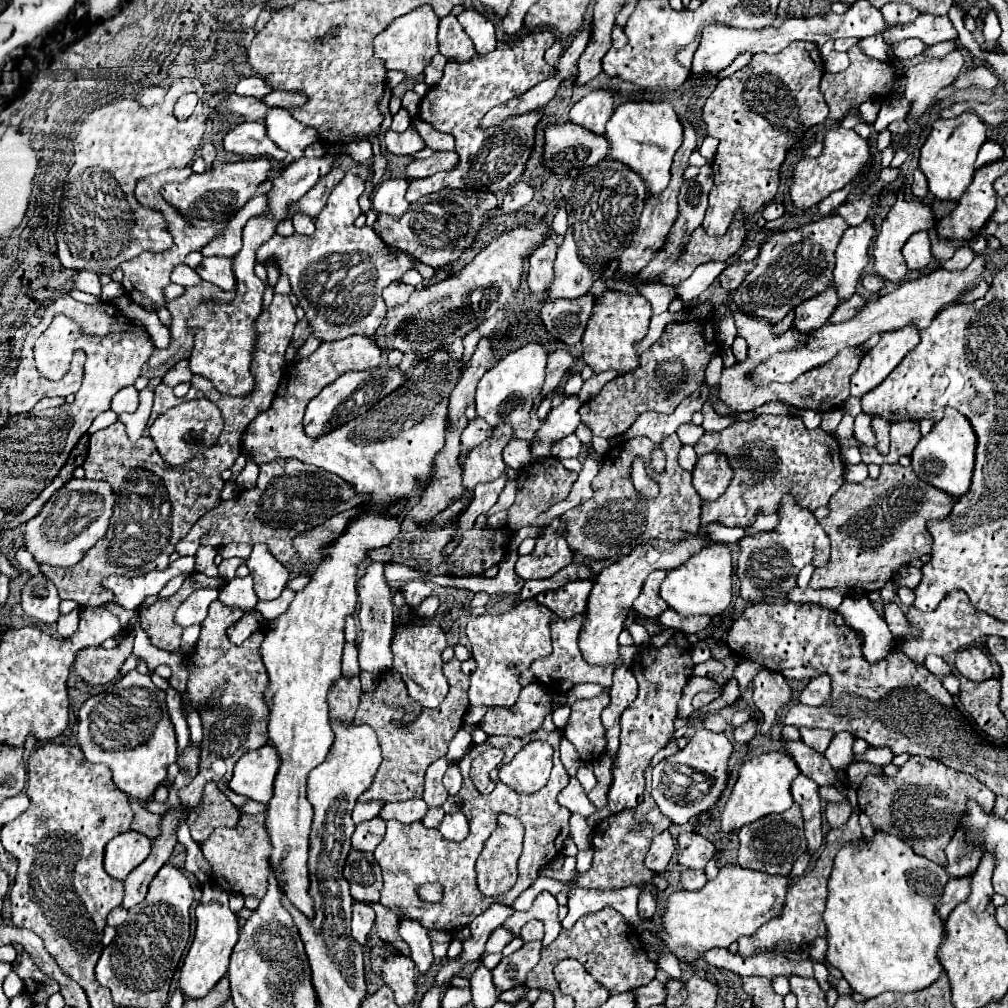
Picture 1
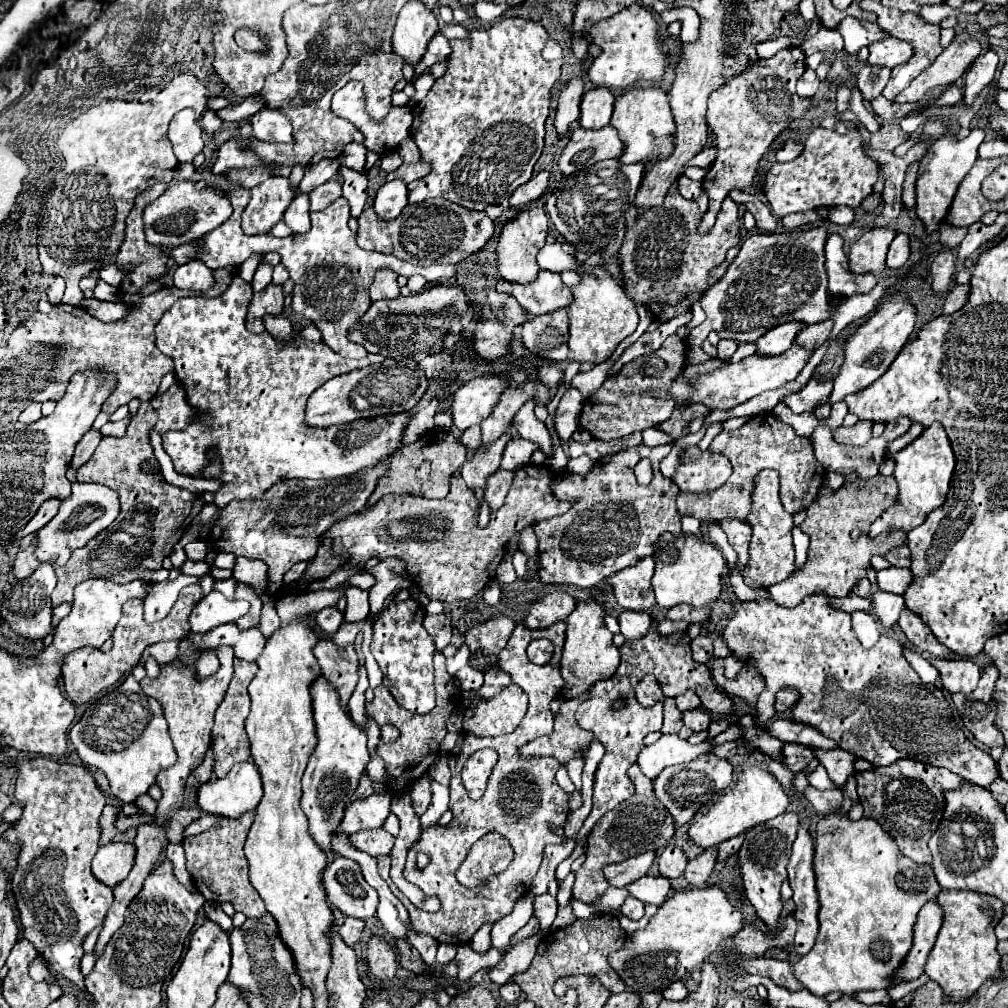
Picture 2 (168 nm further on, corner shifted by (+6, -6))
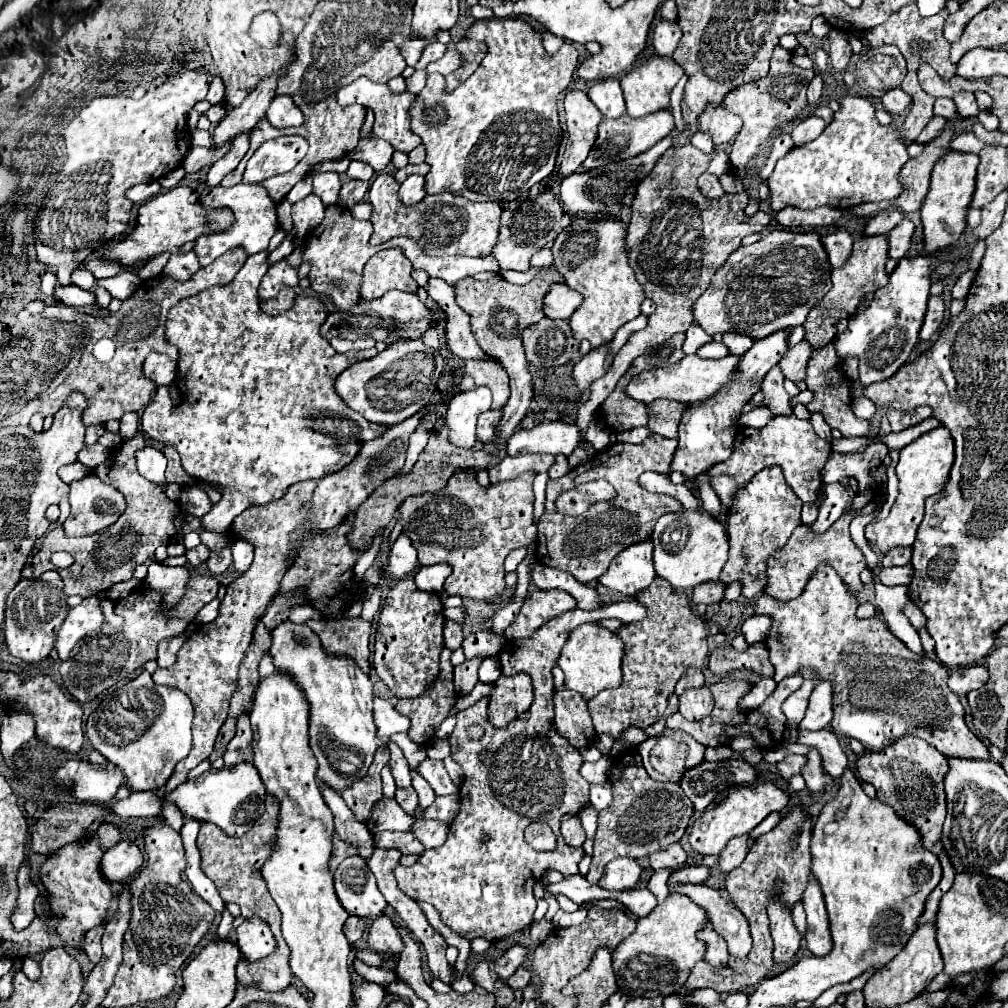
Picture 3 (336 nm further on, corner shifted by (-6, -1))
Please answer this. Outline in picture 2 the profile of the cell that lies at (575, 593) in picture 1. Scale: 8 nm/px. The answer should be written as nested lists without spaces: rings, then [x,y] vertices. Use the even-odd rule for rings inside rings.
[[[564,591],[548,593],[526,609],[522,617],[522,625],[528,629],[550,627],[556,621],[564,621],[574,607],[576,607],[576,601],[568,593]]]

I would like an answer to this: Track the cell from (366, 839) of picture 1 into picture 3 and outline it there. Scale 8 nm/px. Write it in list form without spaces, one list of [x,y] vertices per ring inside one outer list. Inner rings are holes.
[[[378,832],[374,834],[378,848],[396,848],[402,854],[422,854],[424,846],[410,832]]]

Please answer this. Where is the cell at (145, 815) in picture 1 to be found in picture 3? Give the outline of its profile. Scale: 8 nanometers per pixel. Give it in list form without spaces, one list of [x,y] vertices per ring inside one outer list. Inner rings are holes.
[[[100,824],[98,836],[100,836],[100,846],[102,846],[102,850],[108,850],[108,848],[112,848],[116,842],[122,840],[120,830],[118,830],[116,826],[112,826],[112,824]]]

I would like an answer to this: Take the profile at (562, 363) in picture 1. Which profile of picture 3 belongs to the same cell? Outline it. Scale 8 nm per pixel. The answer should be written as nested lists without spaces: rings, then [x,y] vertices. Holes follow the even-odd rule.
[[[466,360],[466,374],[474,378],[476,384],[486,384],[492,390],[492,408],[502,410],[510,396],[510,384],[506,370],[500,366],[500,362],[494,360]]]

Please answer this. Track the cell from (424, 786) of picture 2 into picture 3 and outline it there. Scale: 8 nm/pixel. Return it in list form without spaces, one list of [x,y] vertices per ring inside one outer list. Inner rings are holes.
[[[454,794],[454,796],[438,796],[438,798],[434,800],[434,804],[424,810],[424,818],[450,822],[452,816],[458,814],[458,806],[460,806],[458,794]]]

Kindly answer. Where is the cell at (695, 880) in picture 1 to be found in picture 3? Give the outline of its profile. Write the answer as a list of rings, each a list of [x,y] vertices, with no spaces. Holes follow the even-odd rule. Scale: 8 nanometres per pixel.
[[[736,836],[736,838],[732,838],[728,844],[726,844],[726,848],[724,848],[724,852],[720,852],[720,858],[718,858],[718,868],[722,870],[722,872],[730,872],[730,870],[734,870],[738,864],[742,864],[742,860],[746,858],[746,836]]]

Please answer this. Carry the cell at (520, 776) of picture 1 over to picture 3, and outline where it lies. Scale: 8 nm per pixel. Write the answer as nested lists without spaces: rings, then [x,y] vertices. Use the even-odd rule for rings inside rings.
[[[564,688],[562,692],[554,694],[554,726],[574,748],[588,746],[594,742],[596,732],[592,728],[590,712],[586,708],[586,700],[578,696],[578,692]]]

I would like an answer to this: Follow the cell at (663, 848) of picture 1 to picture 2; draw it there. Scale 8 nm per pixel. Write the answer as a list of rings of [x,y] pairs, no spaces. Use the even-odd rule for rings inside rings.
[[[642,853],[622,863],[610,863],[604,867],[604,877],[612,887],[626,887],[636,879],[644,877],[652,867],[652,861],[654,861],[654,853]]]

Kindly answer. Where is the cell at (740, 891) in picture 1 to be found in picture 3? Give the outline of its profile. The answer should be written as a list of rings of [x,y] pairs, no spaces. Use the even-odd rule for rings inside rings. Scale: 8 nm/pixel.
[[[670,894],[664,904],[658,904],[648,916],[638,920],[634,934],[620,942],[612,954],[618,988],[632,998],[654,998],[680,990],[694,964],[704,958],[704,942],[696,934],[706,924],[708,914],[700,904],[684,894]]]

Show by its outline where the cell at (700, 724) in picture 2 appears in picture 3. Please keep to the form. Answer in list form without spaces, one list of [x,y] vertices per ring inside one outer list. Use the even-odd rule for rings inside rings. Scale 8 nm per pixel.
[[[706,686],[686,690],[680,696],[680,714],[686,720],[702,720],[712,712],[712,708],[714,708],[714,700],[710,688]]]

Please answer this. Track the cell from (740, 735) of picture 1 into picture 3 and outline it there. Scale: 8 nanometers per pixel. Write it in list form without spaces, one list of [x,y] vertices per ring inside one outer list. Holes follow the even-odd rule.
[[[714,746],[714,748],[708,748],[704,758],[710,760],[710,762],[720,762],[720,760],[728,760],[734,756],[734,750],[730,746]]]

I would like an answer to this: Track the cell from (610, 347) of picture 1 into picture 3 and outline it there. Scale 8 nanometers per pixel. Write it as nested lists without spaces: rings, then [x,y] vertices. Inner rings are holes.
[[[576,218],[558,234],[552,246],[556,270],[564,276],[570,288],[584,296],[580,308],[570,318],[572,334],[578,342],[588,340],[592,348],[608,344],[622,324],[642,314],[640,306],[646,296],[642,286],[636,282],[634,270],[628,266],[624,238],[626,224],[620,220],[588,222],[586,218]]]

